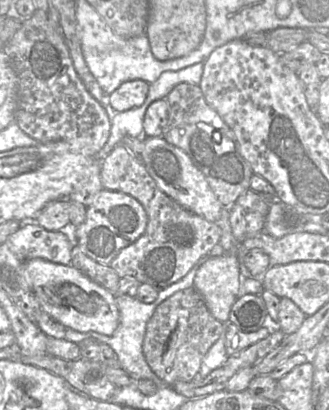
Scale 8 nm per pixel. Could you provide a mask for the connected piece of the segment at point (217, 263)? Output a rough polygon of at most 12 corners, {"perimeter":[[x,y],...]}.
{"perimeter":[[235,253],[210,258],[194,287],[225,323],[240,286]]}

